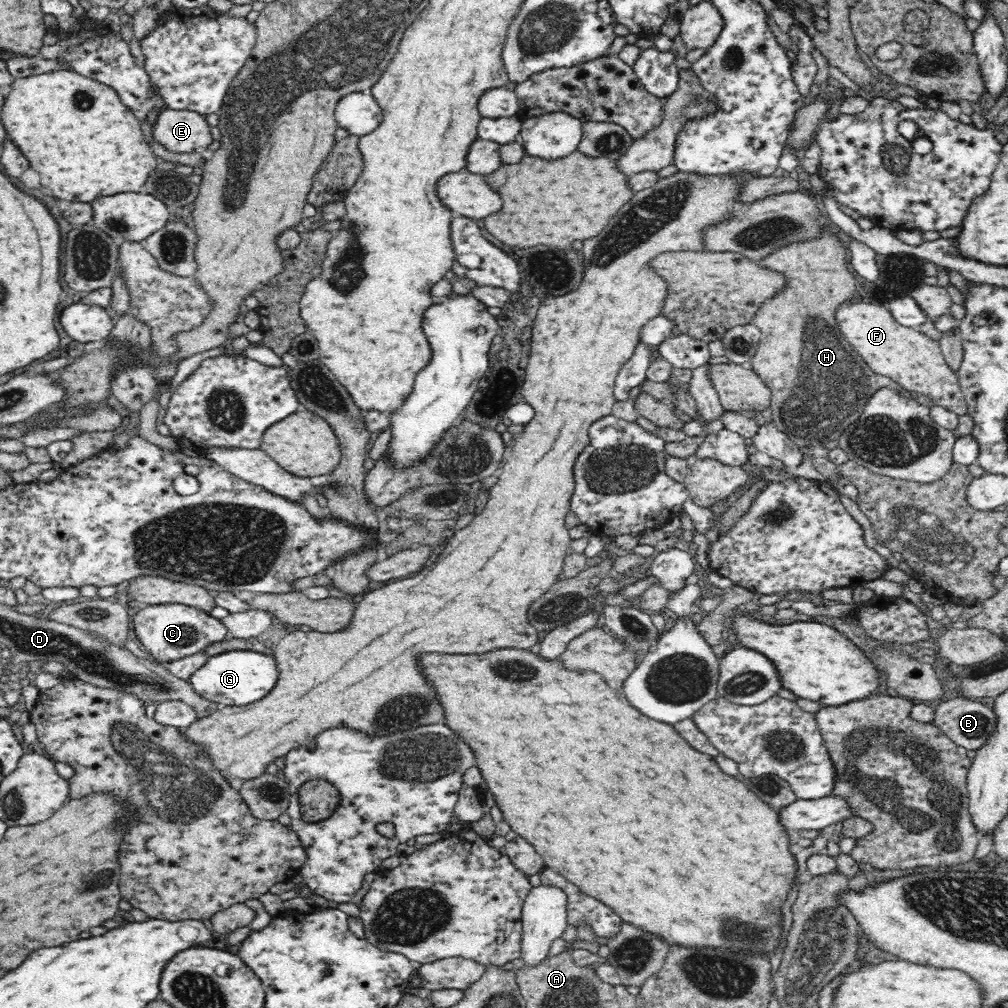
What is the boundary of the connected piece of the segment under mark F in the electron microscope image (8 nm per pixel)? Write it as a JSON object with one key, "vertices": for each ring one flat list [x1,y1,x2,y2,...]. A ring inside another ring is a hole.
{"vertices":[[864,302,843,303,835,312,842,337,872,372,897,382,899,389,910,395,926,395,938,406,955,412,959,417,967,414,967,403,959,386,959,377,946,364,939,341,931,340,918,329,901,326,886,306]]}

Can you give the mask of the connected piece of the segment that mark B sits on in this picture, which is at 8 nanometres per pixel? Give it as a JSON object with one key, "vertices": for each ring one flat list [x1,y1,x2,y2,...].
{"vertices":[[954,697,933,709,931,723,956,746,978,751,994,734,996,715,989,702]]}

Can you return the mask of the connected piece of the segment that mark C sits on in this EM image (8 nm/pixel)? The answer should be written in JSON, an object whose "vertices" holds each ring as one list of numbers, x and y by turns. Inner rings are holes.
{"vertices":[[180,603,147,605,132,617,132,628,144,648,158,661,171,661,200,653,206,646,230,637,224,623,208,611]]}

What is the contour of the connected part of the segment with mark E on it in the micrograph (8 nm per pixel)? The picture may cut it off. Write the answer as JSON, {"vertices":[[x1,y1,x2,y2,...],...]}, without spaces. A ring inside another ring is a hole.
{"vertices":[[163,107,151,127,152,138,168,152,200,154,212,142,204,115]]}

